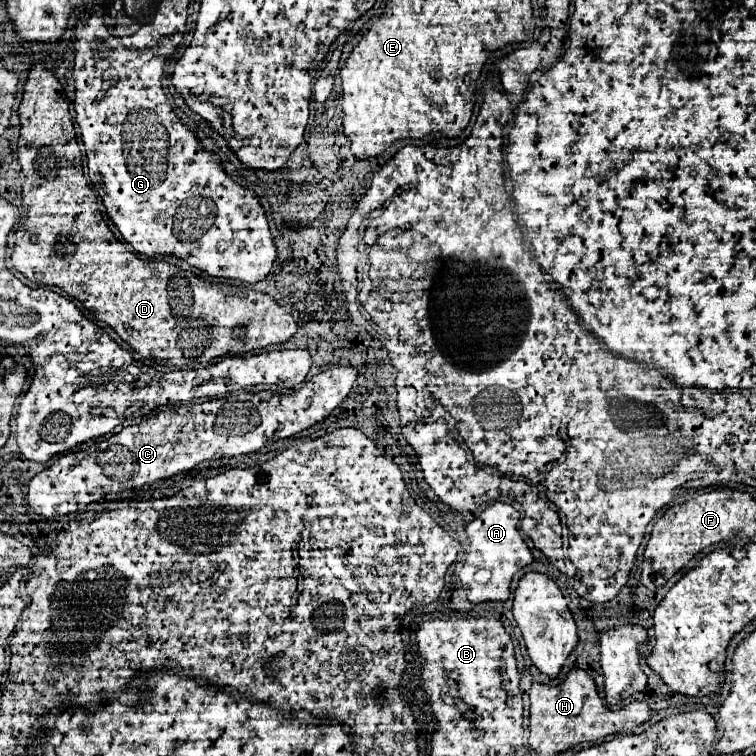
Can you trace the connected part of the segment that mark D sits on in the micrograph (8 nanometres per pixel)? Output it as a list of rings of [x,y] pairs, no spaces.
[[[34,66],[28,74],[28,80],[24,84],[24,94],[22,94],[22,102],[18,106],[18,118],[20,118],[20,138],[18,138],[18,164],[20,164],[20,172],[22,172],[22,196],[20,196],[20,204],[16,204],[18,208],[22,208],[22,224],[18,226],[16,232],[16,242],[14,242],[14,250],[12,250],[12,266],[24,274],[30,282],[34,284],[52,284],[62,288],[68,296],[76,298],[90,314],[92,318],[96,318],[98,322],[104,322],[106,326],[110,326],[124,342],[128,342],[132,346],[132,350],[140,352],[142,358],[150,358],[162,364],[168,364],[170,368],[200,368],[204,364],[208,364],[210,360],[218,358],[218,356],[226,356],[226,354],[242,354],[242,352],[250,352],[250,350],[260,350],[272,344],[280,344],[286,342],[288,338],[292,338],[298,330],[298,324],[294,322],[292,314],[288,314],[278,302],[274,302],[268,294],[260,294],[254,292],[250,286],[230,286],[230,284],[220,284],[220,282],[212,282],[204,276],[196,276],[192,270],[184,270],[180,266],[172,266],[166,260],[142,260],[138,258],[134,252],[128,252],[126,246],[122,242],[118,242],[112,234],[112,230],[108,228],[102,212],[100,212],[100,204],[98,198],[94,196],[94,192],[88,186],[88,180],[84,176],[84,168],[82,165],[82,154],[76,142],[76,132],[72,126],[72,118],[68,112],[68,100],[66,94],[62,90],[62,84],[58,82],[58,78],[42,66]]]

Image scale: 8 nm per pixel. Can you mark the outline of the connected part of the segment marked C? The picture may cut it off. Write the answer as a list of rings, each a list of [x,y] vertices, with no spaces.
[[[334,366],[330,370],[316,374],[312,380],[306,382],[306,386],[302,386],[300,390],[296,390],[292,394],[278,394],[278,392],[270,392],[270,390],[262,390],[262,392],[244,392],[242,390],[234,396],[220,398],[220,400],[208,400],[208,402],[194,404],[194,406],[180,404],[180,406],[166,408],[166,410],[158,412],[156,416],[140,422],[140,428],[136,428],[136,426],[122,428],[120,432],[108,436],[106,440],[98,442],[92,448],[60,456],[52,466],[48,466],[46,470],[42,470],[40,474],[36,474],[30,480],[28,496],[26,496],[28,504],[40,516],[56,518],[56,516],[84,510],[90,502],[100,502],[106,494],[140,488],[144,484],[156,482],[158,478],[170,478],[174,474],[188,472],[190,468],[194,468],[196,464],[200,464],[204,460],[212,460],[212,458],[220,460],[226,456],[232,458],[232,456],[256,452],[270,440],[290,438],[290,436],[314,426],[316,422],[322,422],[348,396],[350,388],[356,382],[356,376],[358,376],[358,368],[354,368],[354,366]]]

